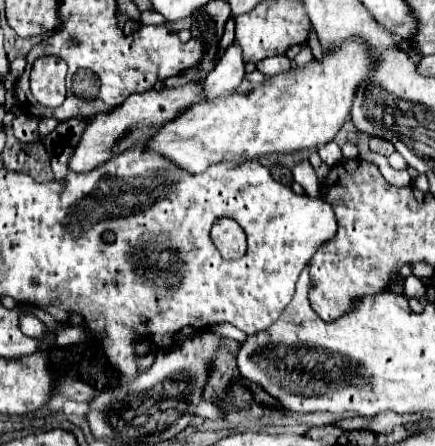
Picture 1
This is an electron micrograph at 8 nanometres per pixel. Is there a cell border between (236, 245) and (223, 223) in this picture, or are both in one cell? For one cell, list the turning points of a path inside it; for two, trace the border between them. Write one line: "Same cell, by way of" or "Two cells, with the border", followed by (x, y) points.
Same cell, by way of (232, 244), (232, 229)

